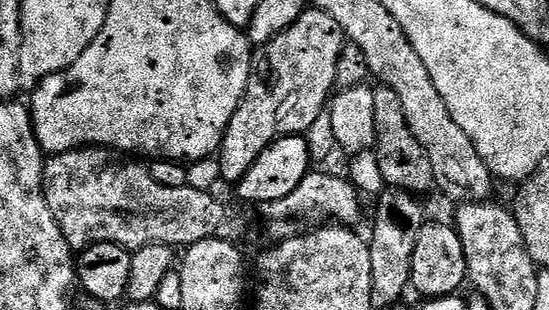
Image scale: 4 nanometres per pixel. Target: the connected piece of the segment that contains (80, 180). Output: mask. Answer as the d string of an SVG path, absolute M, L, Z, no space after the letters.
M102 146L74 148L72 152L52 155L43 165L43 193L61 234L73 250L91 248L97 243L115 243L128 250L144 248L150 244L168 244L178 249L179 244L190 246L211 237L239 242L247 232L247 216L235 208L226 208L211 192L196 188L170 189L161 186L152 178L146 167L138 164L138 159L128 158L118 151Z

